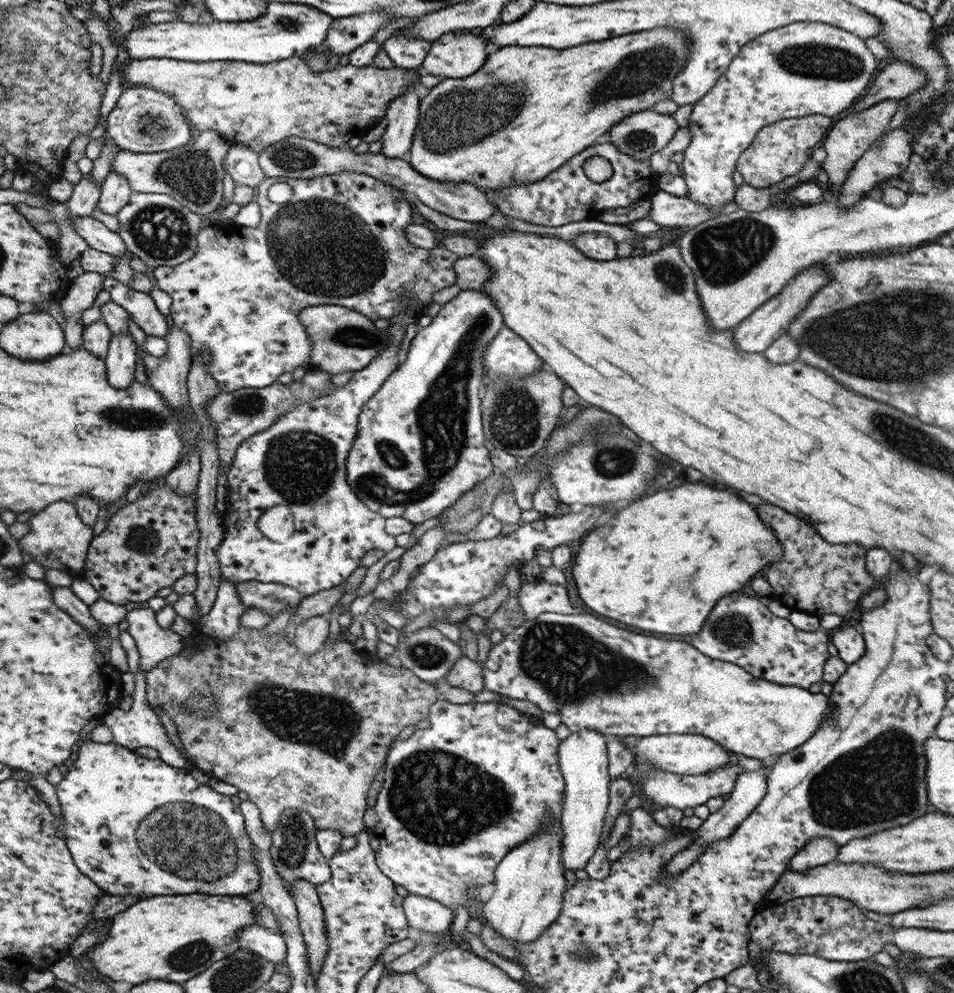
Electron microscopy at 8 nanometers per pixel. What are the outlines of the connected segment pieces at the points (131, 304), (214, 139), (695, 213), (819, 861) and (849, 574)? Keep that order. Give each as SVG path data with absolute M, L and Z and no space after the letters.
M110 276L102 281L102 289L109 290L109 299L127 310L136 324L144 330L147 338L167 335L167 317L158 311L151 294L134 291L128 285L121 286L118 280Z
M202 130L190 143L171 151L135 153L121 150L113 160L110 173L126 177L133 191L173 196L192 212L206 215L214 212L222 202L222 179L225 175L222 159L230 147L219 132Z
M660 189L651 198L651 209L649 216L644 220L650 220L662 227L692 227L709 221L718 216L732 214L739 209L736 201L723 204L719 214L686 197L672 196Z
M816 837L814 840L810 840L805 848L802 848L802 851L790 860L790 868L796 872L804 872L832 862L838 855L839 845L830 839Z
M772 504L758 506L760 518L770 524L783 548L783 556L764 570L762 576L791 611L803 611L819 619L825 614L852 612L872 588L875 578L866 566L866 550L859 544L830 544L804 518Z

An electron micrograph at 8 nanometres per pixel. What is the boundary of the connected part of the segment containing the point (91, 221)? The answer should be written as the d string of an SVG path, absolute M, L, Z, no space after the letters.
M92 216L76 217L73 226L89 248L110 254L114 258L123 258L128 250L117 232L109 230L103 222Z

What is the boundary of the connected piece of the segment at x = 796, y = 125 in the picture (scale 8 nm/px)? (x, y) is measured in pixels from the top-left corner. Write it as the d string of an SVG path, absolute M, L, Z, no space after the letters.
M824 115L784 119L760 129L752 144L739 155L737 170L746 184L763 189L786 176L797 175L814 150L821 145L836 118Z

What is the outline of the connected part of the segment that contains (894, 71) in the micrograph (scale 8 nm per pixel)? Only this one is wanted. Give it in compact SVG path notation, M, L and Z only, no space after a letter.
M892 62L876 74L862 100L854 103L844 115L855 114L883 100L904 99L905 96L919 91L927 82L927 74L913 64Z

